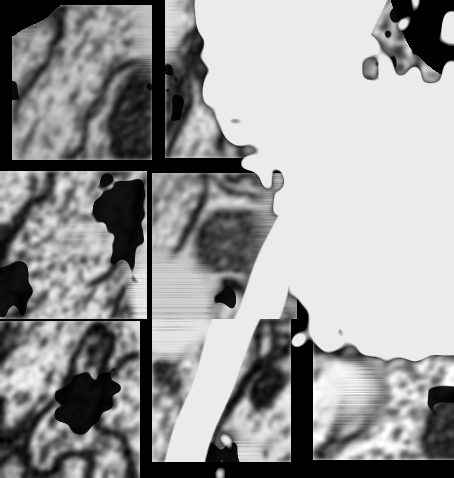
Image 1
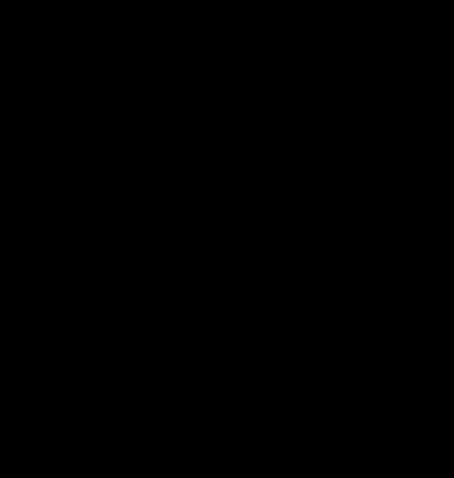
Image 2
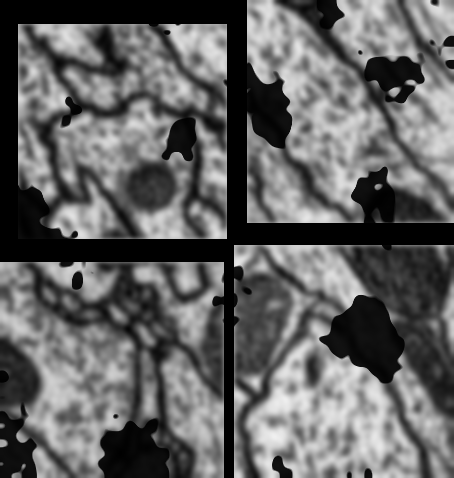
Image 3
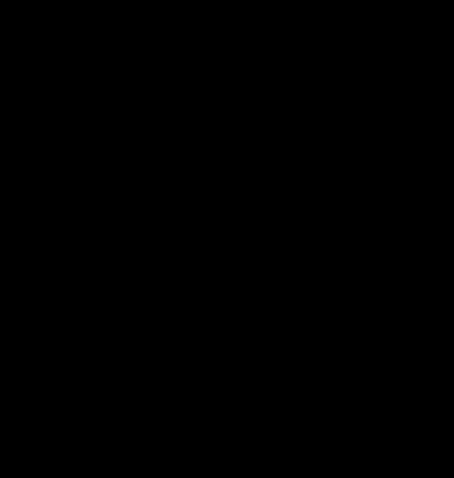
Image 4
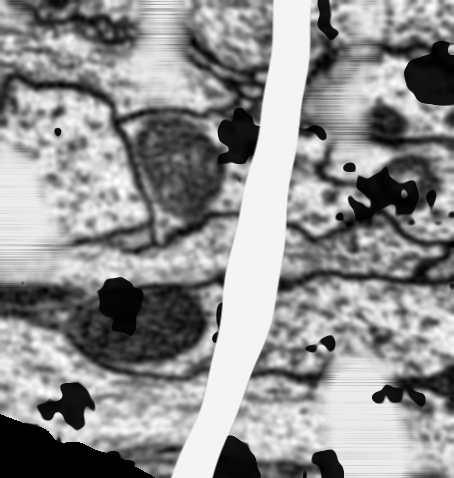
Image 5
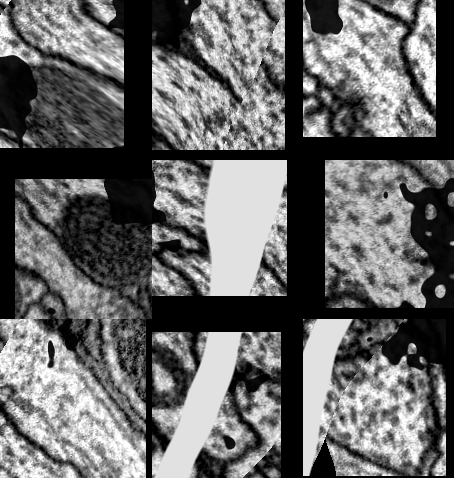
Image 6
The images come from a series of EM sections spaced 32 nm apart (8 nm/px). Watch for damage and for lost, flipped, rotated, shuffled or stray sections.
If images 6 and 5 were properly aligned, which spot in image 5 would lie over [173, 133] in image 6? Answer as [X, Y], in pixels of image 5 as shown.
[414, 294]

